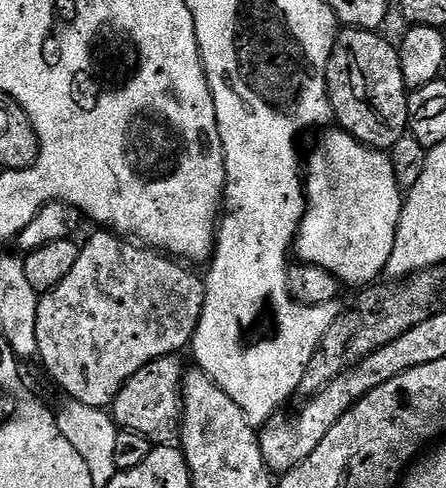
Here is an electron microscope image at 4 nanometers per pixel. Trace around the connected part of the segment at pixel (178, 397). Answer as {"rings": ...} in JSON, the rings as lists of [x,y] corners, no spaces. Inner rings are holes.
{"rings":[[[177,355],[162,356],[148,362],[144,370],[136,370],[132,378],[116,394],[112,405],[114,423],[119,429],[127,428],[136,434],[144,434],[151,445],[173,445],[179,439],[182,426],[182,378],[184,367]]]}

